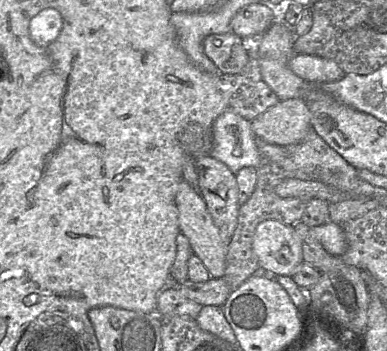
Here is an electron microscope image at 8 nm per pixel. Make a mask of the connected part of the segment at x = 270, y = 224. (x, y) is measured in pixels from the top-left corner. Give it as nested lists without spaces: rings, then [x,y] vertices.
[[[269,219],[258,224],[253,251],[259,267],[275,275],[292,276],[304,262],[301,234],[293,225],[277,220]]]

